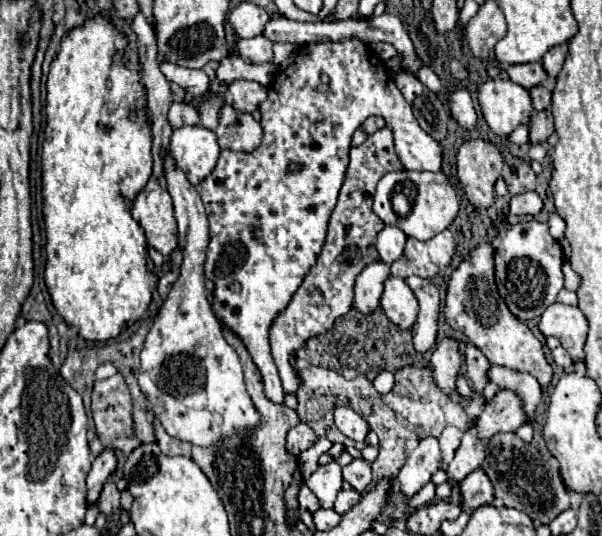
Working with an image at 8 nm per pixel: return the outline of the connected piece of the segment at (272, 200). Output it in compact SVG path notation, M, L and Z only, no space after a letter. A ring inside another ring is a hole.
M350 38L350 40L342 40L342 42L320 42L320 44L306 44L302 48L298 48L296 52L296 58L294 62L284 68L280 72L280 76L276 76L276 80L268 86L268 98L260 104L260 114L262 114L262 128L264 128L264 140L260 144L260 148L256 148L254 152L250 154L244 154L244 152L232 152L232 150L222 150L220 152L220 158L218 158L218 164L214 168L214 172L202 180L196 190L204 202L204 208L206 208L206 214L208 214L208 224L210 224L210 246L206 250L206 262L204 262L204 274L208 280L212 280L216 284L216 290L214 290L214 314L218 318L224 320L226 328L230 328L232 332L236 332L242 342L246 344L254 364L258 366L258 370L262 372L262 382L264 382L264 392L266 396L276 402L276 404L282 404L284 402L284 390L282 390L282 384L280 384L280 378L278 378L278 370L276 370L276 364L274 364L274 358L272 358L272 352L270 352L270 342L268 342L268 332L270 332L270 326L274 322L274 318L278 316L280 310L286 308L286 304L290 302L292 294L298 290L298 286L302 284L306 272L310 270L310 266L316 262L316 256L320 254L322 250L322 244L324 244L324 238L326 238L326 228L328 228L328 220L330 220L330 214L336 206L336 200L338 200L338 192L340 192L340 186L344 182L344 172L348 168L348 152L350 152L350 140L352 140L352 134L362 126L362 122L372 116L372 114L380 114L384 120L386 120L386 126L392 130L394 134L394 146L396 146L396 154L400 158L400 162L404 164L406 170L430 170L430 172L438 172L440 170L440 164L442 164L442 148L438 146L438 142L428 136L420 124L416 122L414 114L412 114L412 108L408 106L408 102L404 100L404 96L400 94L400 90L396 88L394 84L394 78L386 72L386 68L374 68L372 66L372 54L368 50L368 46L364 42L360 42L358 38ZM254 232L266 232L266 240L260 240Z

